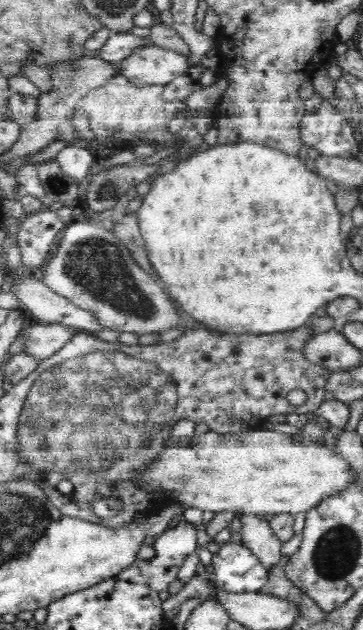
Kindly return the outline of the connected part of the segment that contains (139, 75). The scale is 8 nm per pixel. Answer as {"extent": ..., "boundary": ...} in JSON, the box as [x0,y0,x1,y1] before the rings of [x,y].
{"extent":[117,46,189,87],"boundary":[[[144,46],[134,50],[117,65],[118,75],[136,87],[168,85],[189,68],[185,54],[158,46]]]}

